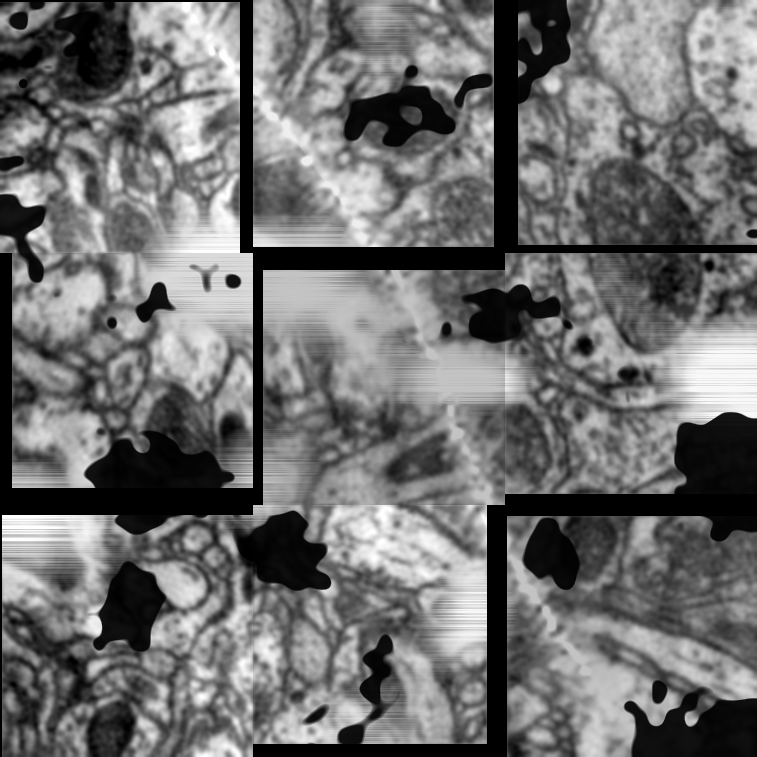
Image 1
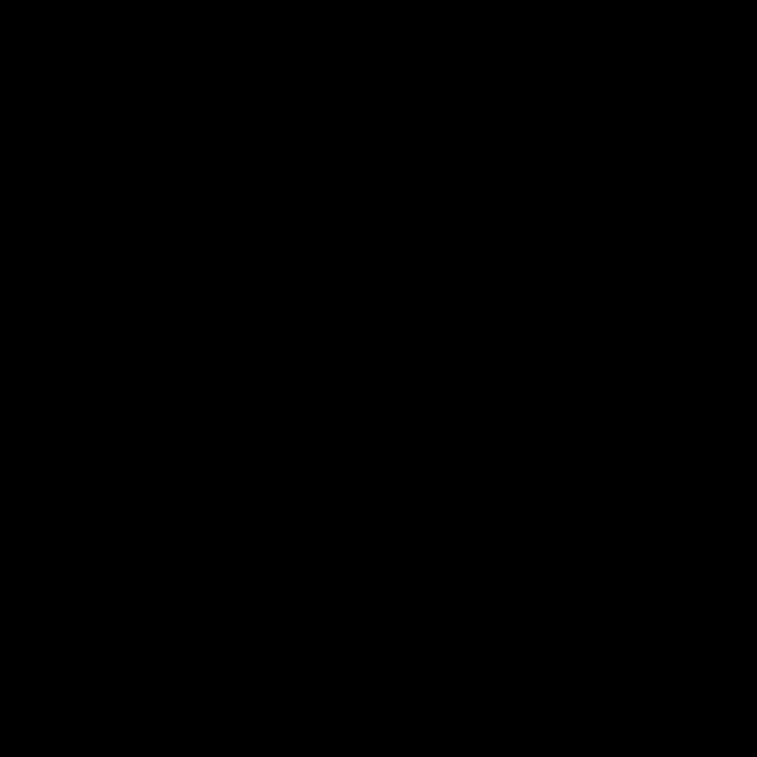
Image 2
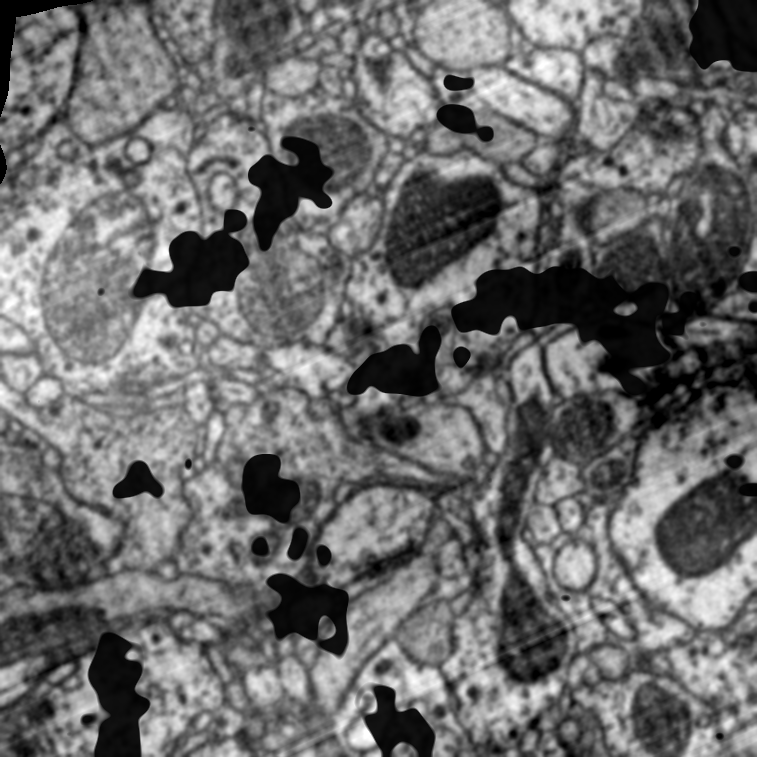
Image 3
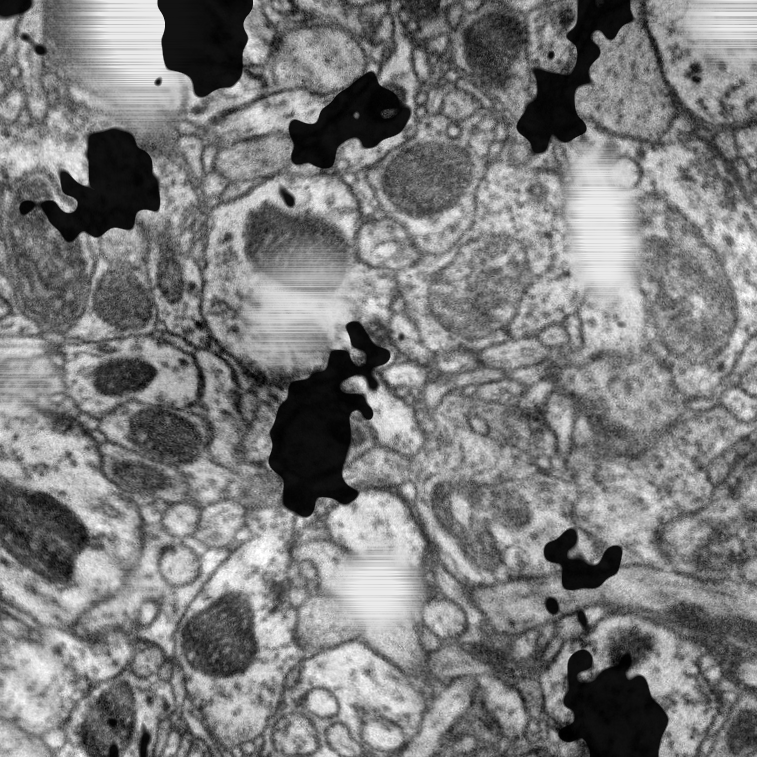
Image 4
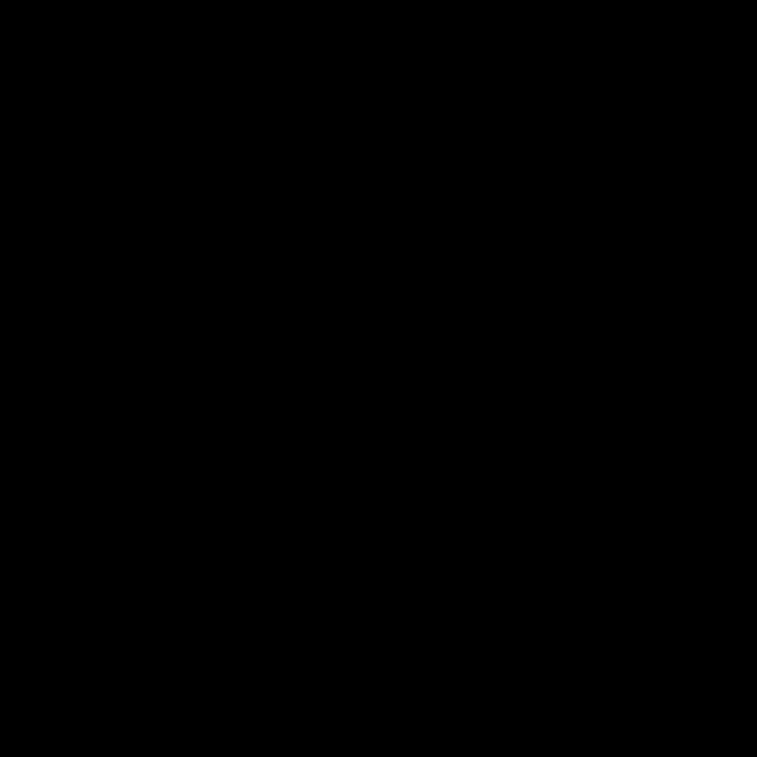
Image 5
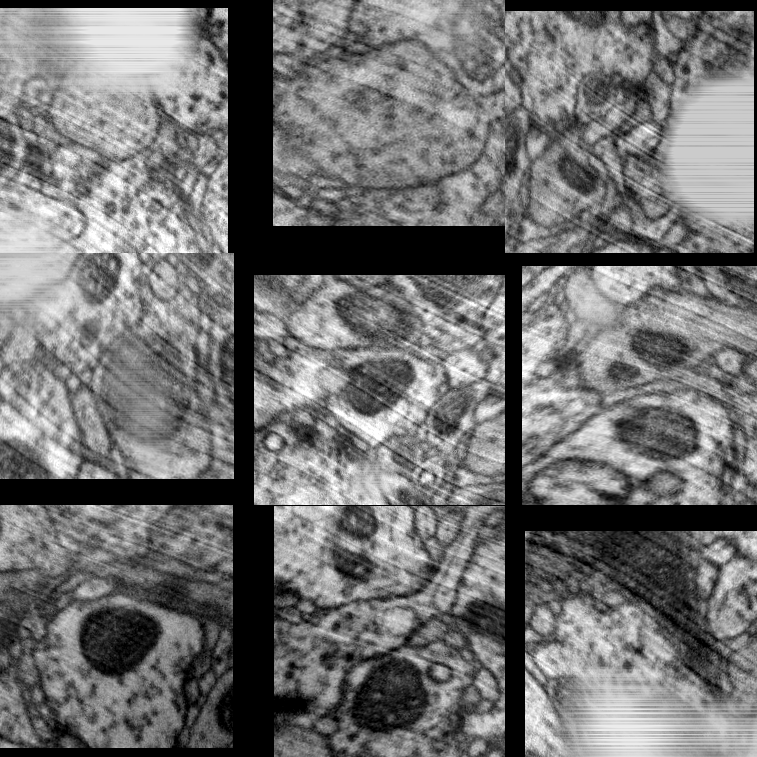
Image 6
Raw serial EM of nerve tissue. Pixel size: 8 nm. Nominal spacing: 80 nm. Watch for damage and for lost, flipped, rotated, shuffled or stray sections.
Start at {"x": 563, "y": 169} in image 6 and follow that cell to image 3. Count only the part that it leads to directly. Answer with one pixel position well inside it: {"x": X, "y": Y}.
{"x": 442, "y": 437}

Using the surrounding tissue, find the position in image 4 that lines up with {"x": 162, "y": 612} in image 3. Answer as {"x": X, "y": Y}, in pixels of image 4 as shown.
{"x": 598, "y": 613}

